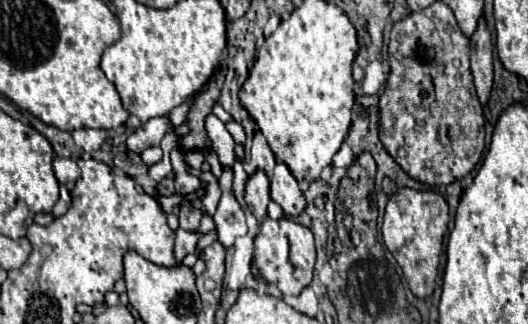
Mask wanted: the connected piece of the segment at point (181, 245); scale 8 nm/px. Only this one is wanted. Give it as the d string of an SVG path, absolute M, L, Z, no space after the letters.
M178 229L176 245L174 245L174 259L180 263L188 253L194 253L198 239L200 239L198 233L188 233L184 229Z

